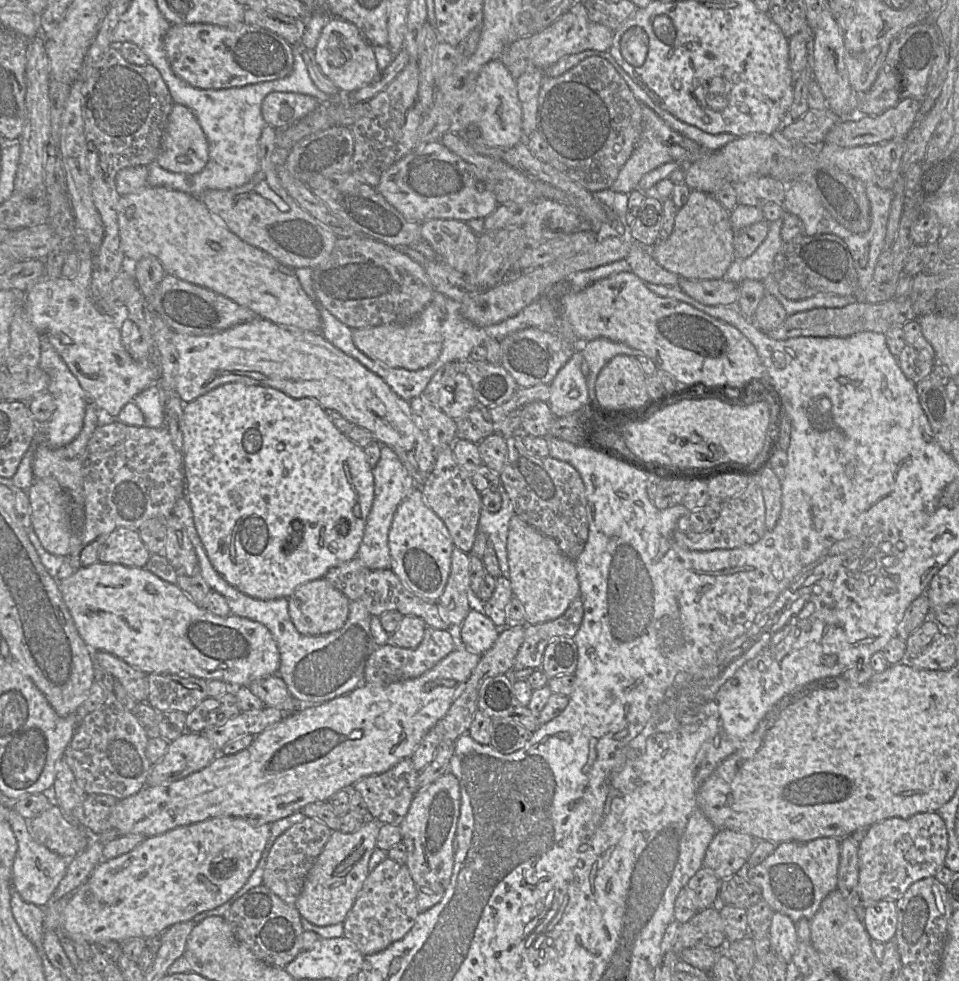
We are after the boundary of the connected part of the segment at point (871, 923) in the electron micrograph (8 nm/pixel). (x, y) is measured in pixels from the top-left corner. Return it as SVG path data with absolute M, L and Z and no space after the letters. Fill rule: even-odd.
M880 900L865 906L864 926L871 940L887 943L895 940L897 906L893 900Z

